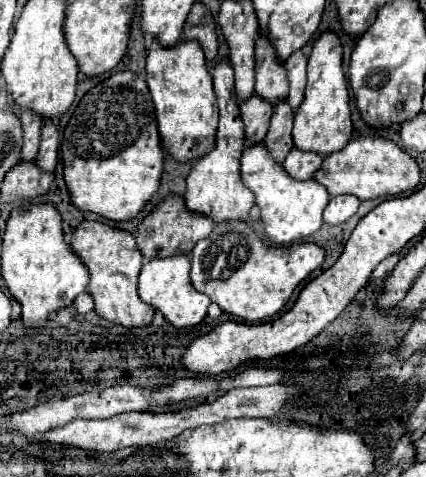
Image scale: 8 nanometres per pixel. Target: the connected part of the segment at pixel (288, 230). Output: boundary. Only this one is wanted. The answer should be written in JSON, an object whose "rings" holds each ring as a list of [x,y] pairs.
{"rings":[[[255,144],[257,148],[245,148],[241,158],[241,178],[247,188],[255,194],[261,206],[261,218],[267,236],[275,244],[293,244],[311,236],[323,224],[323,210],[329,204],[329,194],[317,180],[291,180],[285,176],[281,164],[267,152],[265,144]]]}

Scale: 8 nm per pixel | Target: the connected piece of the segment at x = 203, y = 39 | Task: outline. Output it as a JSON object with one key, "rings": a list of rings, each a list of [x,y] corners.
{"rings":[[[195,2],[185,28],[183,28],[183,38],[185,40],[199,40],[205,52],[207,62],[213,62],[217,58],[217,50],[219,50],[219,38],[217,38],[217,28],[215,28],[215,20],[211,10],[203,4],[203,2]]]}

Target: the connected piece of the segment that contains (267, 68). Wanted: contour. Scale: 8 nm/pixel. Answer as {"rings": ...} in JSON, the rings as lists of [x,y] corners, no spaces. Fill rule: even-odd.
{"rings":[[[263,36],[257,38],[255,58],[257,58],[255,92],[271,104],[287,98],[289,92],[287,68],[285,64],[275,64],[275,48],[271,48],[271,44],[263,40]]]}

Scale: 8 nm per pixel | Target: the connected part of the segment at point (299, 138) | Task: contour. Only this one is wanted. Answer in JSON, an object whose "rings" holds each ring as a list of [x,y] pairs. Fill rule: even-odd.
{"rings":[[[325,30],[315,42],[309,56],[307,68],[307,88],[301,106],[295,112],[293,142],[301,150],[319,152],[327,156],[329,152],[341,150],[353,132],[351,124],[351,106],[349,106],[349,88],[343,74],[343,44],[339,36],[331,30]]]}

